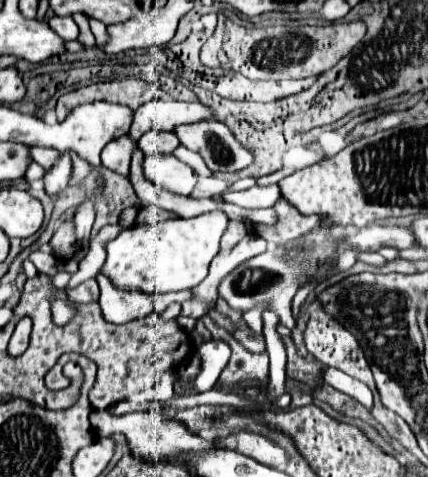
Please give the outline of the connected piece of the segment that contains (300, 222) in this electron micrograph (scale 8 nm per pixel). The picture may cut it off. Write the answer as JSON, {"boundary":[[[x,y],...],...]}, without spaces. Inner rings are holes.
{"boundary":[[[285,199],[277,201],[275,211],[279,213],[279,223],[273,227],[263,227],[257,225],[257,235],[267,239],[269,245],[283,245],[291,239],[303,237],[305,233],[309,233],[311,229],[315,229],[321,223],[319,215],[301,215],[297,209],[293,209]]]}

